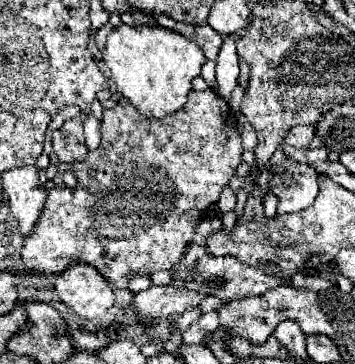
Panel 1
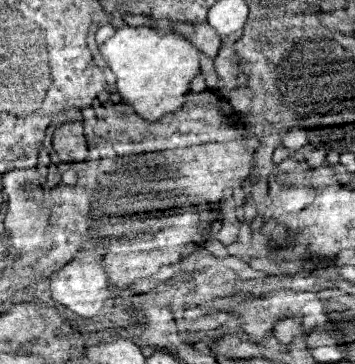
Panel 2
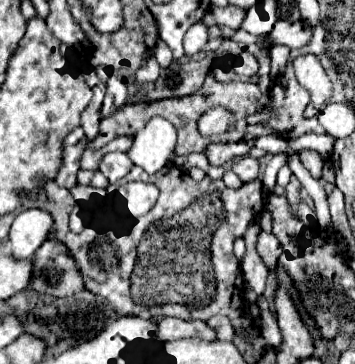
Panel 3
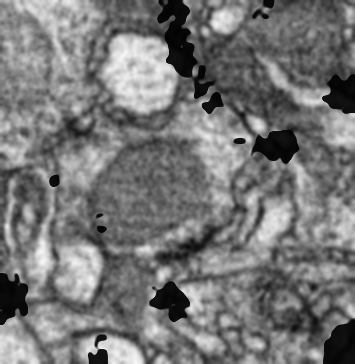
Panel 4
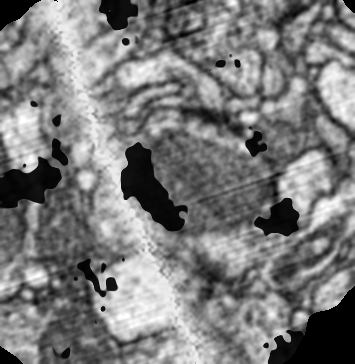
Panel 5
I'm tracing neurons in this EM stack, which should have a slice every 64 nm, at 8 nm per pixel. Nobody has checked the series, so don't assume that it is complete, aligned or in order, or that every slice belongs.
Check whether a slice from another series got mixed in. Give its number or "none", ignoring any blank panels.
3

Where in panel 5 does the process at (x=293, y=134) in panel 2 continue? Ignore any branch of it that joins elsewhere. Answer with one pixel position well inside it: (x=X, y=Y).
(x=79, y=152)

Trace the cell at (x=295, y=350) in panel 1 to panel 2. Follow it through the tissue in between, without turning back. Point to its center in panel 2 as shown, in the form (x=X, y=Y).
(x=289, y=331)

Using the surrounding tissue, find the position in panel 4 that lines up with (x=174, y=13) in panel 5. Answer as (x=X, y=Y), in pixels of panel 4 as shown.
(x=289, y=295)

